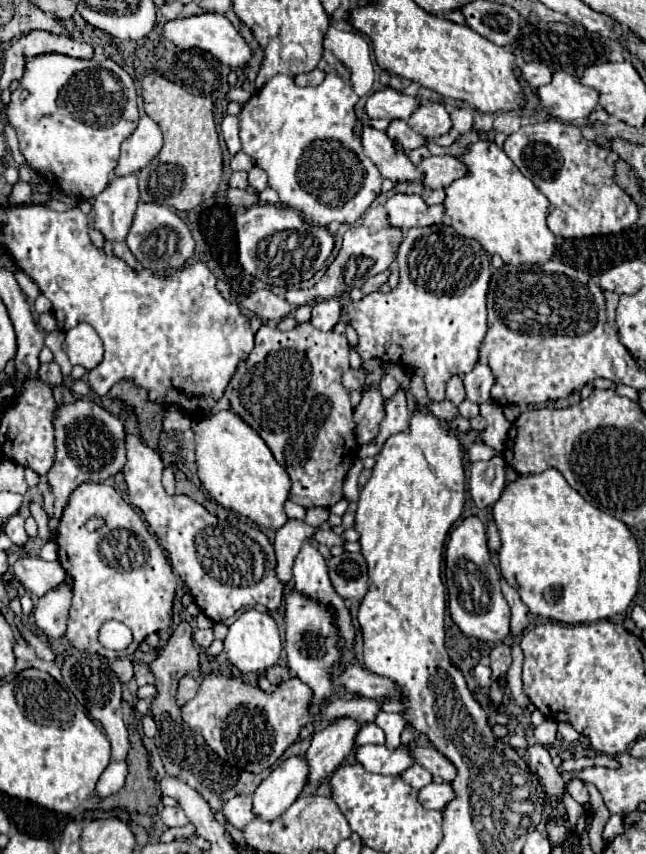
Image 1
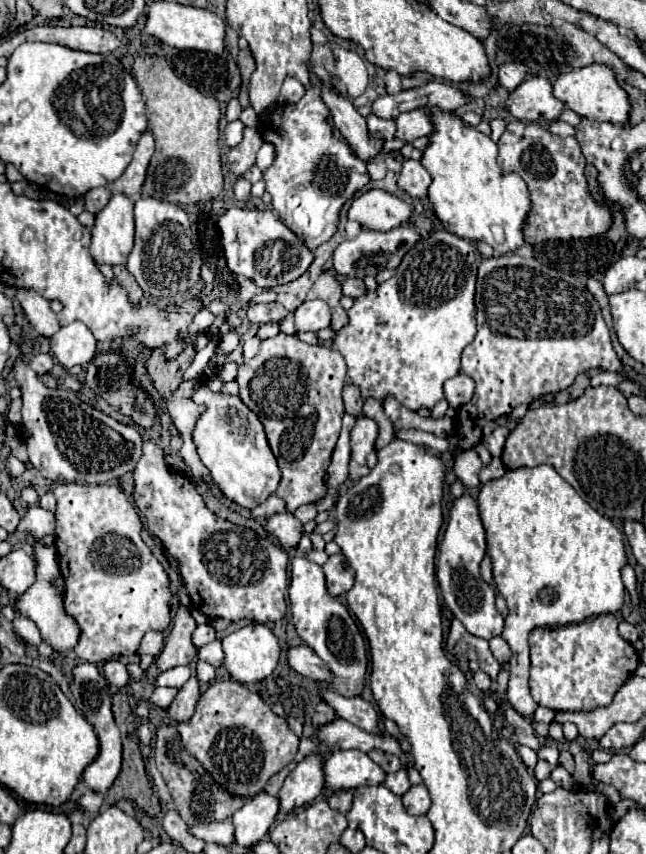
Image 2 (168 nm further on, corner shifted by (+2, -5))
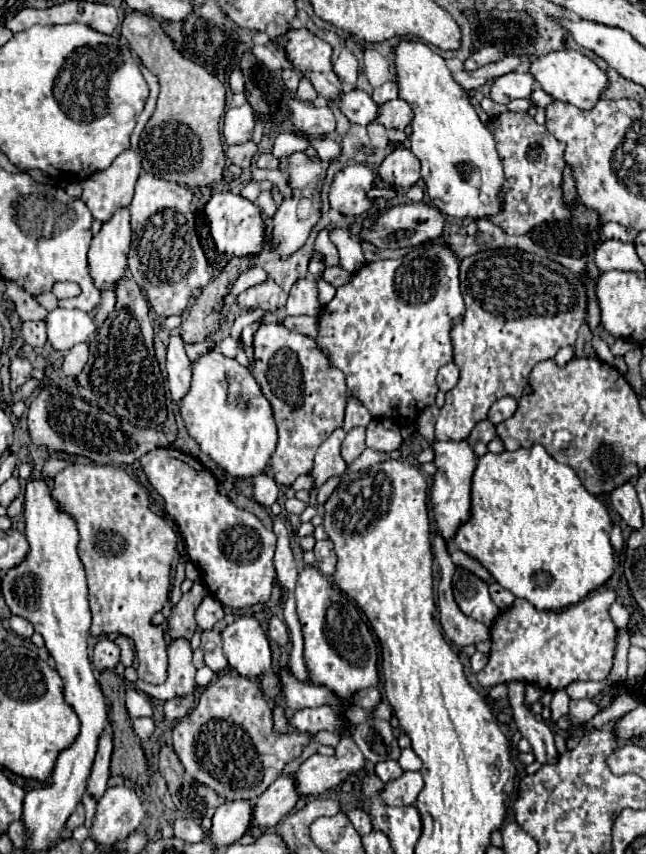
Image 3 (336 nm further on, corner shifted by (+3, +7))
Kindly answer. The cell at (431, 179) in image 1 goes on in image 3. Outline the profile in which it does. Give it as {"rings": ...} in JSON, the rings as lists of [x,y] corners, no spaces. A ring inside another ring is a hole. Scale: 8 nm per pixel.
{"rings":[[[397,147],[383,159],[377,175],[383,183],[395,187],[413,187],[421,177],[421,163],[409,149]]]}

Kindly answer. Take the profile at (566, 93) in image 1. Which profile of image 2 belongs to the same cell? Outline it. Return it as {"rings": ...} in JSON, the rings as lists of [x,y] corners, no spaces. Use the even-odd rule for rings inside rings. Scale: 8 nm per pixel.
{"rings":[[[530,77],[508,97],[508,111],[520,121],[558,121],[566,103],[556,99],[546,77]]]}

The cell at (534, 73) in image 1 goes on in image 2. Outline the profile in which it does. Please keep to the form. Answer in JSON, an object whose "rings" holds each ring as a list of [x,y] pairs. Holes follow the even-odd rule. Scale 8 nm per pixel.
{"rings":[[[506,63],[506,65],[500,65],[500,85],[514,91],[522,81],[526,81],[530,77],[530,69],[522,63]]]}

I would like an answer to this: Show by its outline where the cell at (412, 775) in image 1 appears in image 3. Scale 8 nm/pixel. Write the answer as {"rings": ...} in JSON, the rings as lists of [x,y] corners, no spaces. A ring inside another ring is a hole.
{"rings":[[[381,761],[381,763],[375,765],[375,773],[377,773],[377,777],[381,781],[387,783],[387,781],[393,781],[393,779],[401,777],[403,769],[401,769],[401,765],[397,761]]]}

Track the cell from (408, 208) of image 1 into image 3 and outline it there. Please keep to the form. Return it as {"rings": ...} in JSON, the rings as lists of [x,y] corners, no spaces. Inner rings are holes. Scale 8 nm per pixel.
{"rings":[[[351,163],[345,165],[339,173],[335,173],[329,187],[329,205],[331,209],[347,215],[359,217],[371,209],[367,201],[367,191],[375,185],[375,173],[361,165]]]}

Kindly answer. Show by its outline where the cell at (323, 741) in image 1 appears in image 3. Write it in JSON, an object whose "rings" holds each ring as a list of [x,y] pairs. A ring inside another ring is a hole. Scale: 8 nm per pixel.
{"rings":[[[281,775],[253,805],[253,823],[259,827],[275,827],[297,803],[297,787],[293,787],[293,775]]]}

